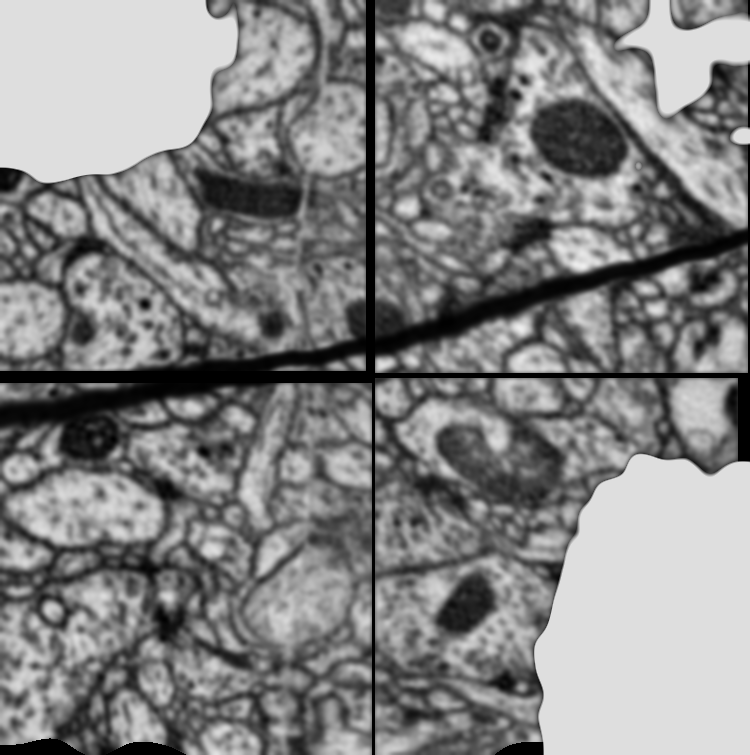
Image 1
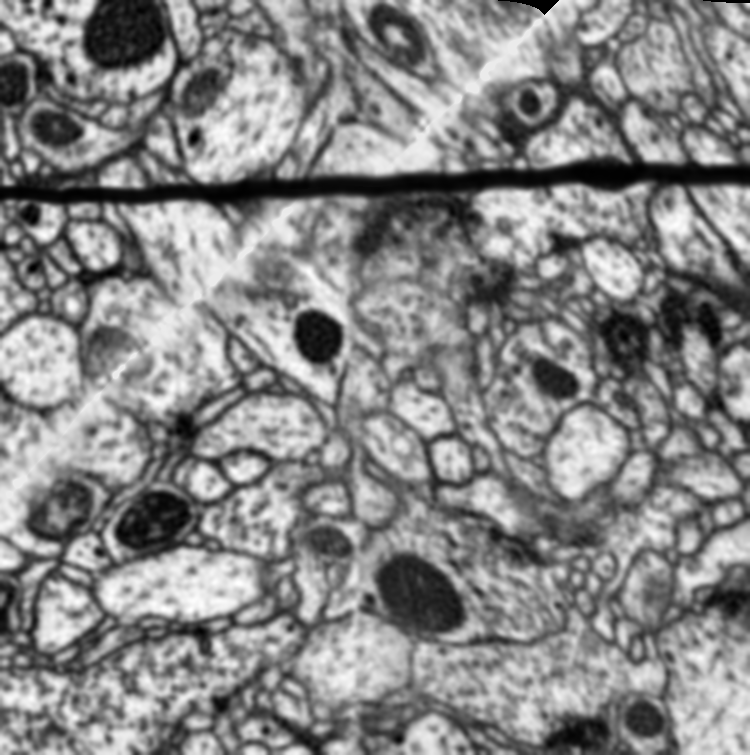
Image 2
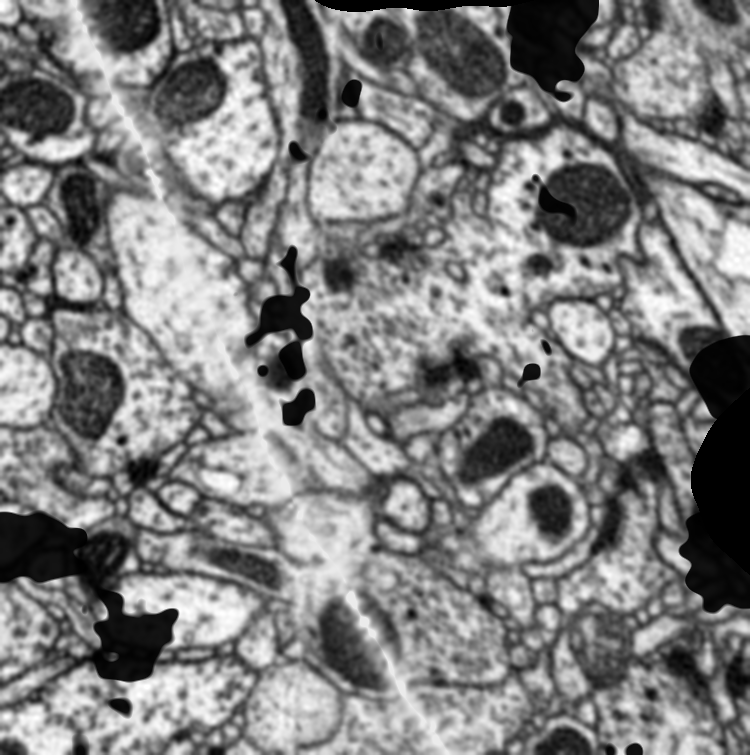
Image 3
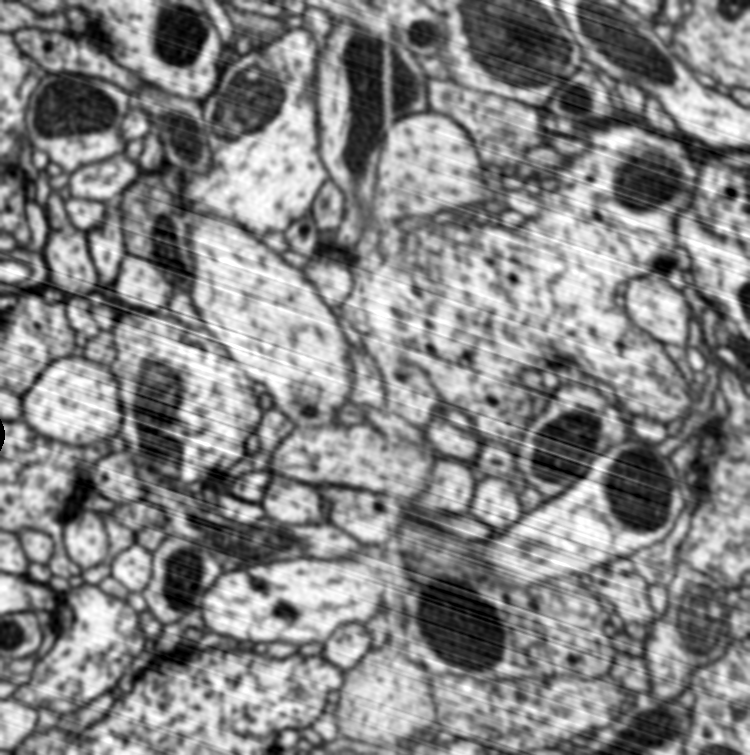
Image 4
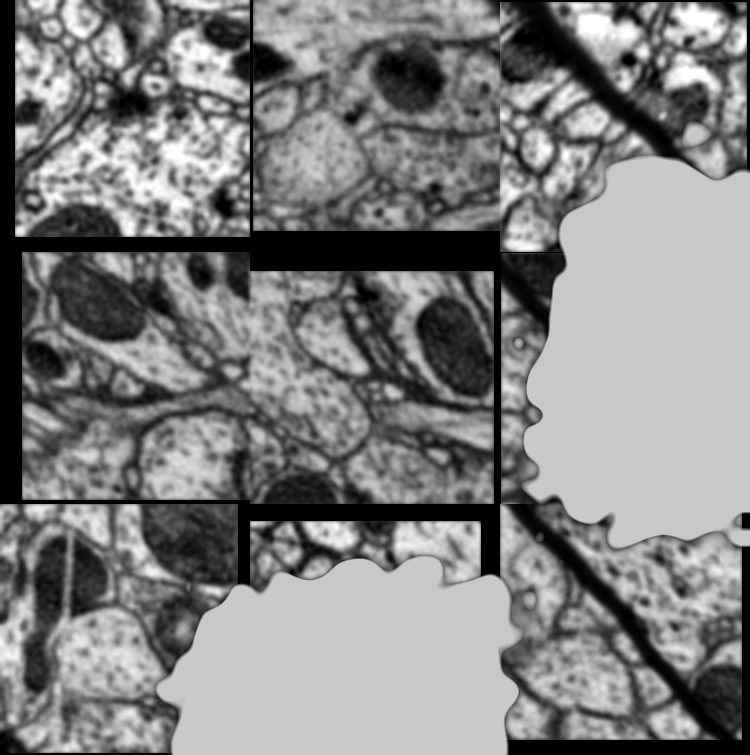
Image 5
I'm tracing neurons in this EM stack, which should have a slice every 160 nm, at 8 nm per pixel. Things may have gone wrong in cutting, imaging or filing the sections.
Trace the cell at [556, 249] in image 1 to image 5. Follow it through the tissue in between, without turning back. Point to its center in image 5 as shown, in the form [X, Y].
[323, 330]

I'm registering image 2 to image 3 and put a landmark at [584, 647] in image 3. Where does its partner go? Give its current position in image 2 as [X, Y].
[641, 603]

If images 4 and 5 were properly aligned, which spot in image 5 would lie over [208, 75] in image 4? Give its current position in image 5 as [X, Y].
[633, 73]

